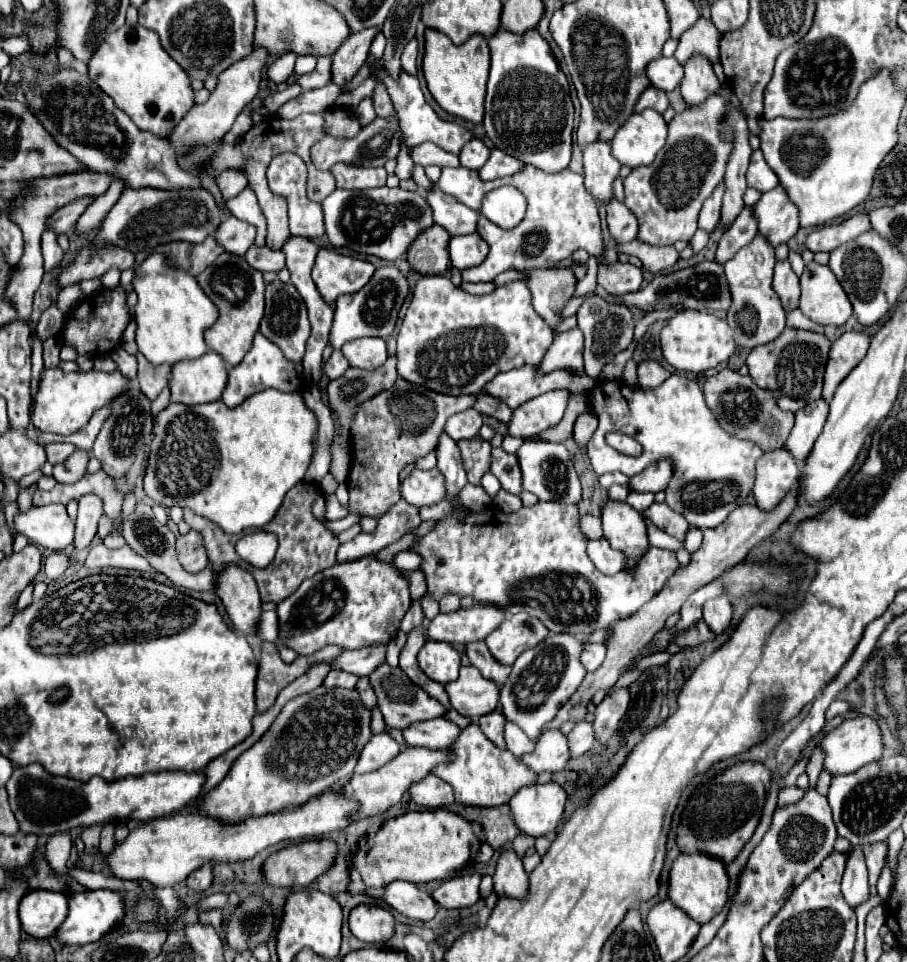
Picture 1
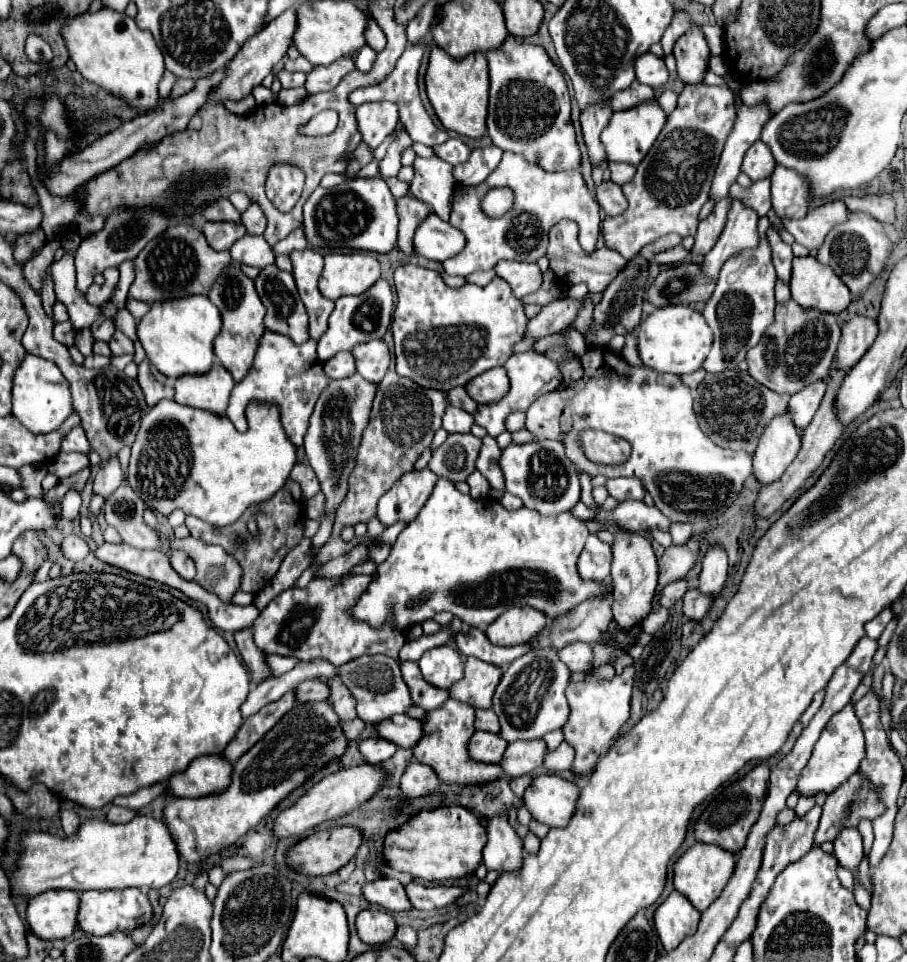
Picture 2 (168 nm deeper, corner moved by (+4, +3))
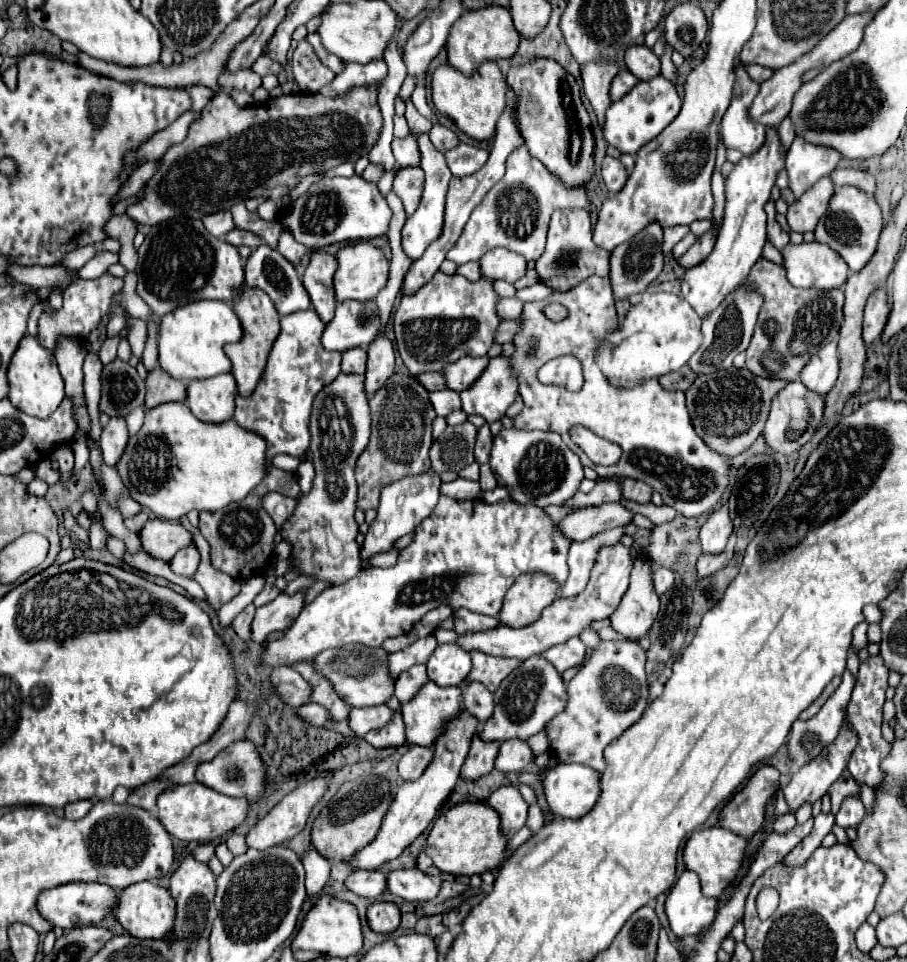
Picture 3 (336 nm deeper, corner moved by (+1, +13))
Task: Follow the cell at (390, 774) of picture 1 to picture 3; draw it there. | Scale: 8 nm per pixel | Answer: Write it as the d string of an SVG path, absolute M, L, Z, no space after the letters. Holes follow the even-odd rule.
M326 773L324 777L316 777L304 785L300 785L298 789L294 789L290 795L286 795L278 805L274 805L262 819L258 819L258 823L248 831L246 835L246 845L248 847L254 847L254 849L266 849L266 847L272 847L272 845L278 845L278 843L284 843L284 841L290 841L294 835L298 835L306 821L308 821L308 815L312 811L312 807L320 801L320 797L324 795L326 791L326 783L328 783L328 777L330 773Z

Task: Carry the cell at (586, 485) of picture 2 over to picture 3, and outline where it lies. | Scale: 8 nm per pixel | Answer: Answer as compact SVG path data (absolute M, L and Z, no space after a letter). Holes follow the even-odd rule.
M608 503L608 505L598 505L592 509L578 509L570 515L566 515L558 523L558 529L570 541L578 543L578 541L586 541L588 537L594 537L606 529L628 525L630 521L632 521L632 513L626 507L622 507L620 503Z

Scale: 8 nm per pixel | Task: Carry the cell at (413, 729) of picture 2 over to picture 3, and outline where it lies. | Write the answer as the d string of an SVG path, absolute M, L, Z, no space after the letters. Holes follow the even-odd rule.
M376 705L368 709L350 709L348 713L348 727L354 731L356 737L364 737L372 729L380 729L392 719L392 709L386 705Z

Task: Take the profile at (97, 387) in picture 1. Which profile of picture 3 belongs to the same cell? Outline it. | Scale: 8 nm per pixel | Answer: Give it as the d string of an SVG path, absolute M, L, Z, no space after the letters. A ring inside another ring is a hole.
M32 335L22 337L16 353L12 355L6 375L8 375L8 385L10 385L8 399L12 401L14 407L18 407L20 411L32 417L46 419L50 413L56 411L56 407L64 399L64 379L60 377L56 359L46 349L40 349L40 343Z

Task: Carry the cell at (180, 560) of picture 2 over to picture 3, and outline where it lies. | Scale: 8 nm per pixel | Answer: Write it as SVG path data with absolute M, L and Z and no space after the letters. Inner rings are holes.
M188 545L184 549L180 549L172 559L170 559L170 569L176 575L184 575L184 577L192 577L198 569L200 563L200 553L194 545Z

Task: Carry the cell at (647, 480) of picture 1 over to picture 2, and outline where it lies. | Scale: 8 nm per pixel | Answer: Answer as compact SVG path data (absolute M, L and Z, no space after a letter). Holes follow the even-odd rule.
M617 477L617 479L609 479L607 481L607 491L611 497L619 499L619 501L627 501L627 499L643 499L647 489L643 485L643 481L639 477Z

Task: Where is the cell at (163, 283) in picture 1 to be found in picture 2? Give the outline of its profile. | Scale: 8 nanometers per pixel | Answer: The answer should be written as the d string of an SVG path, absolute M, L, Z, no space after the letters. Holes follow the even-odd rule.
M187 295L151 303L149 313L137 323L137 337L147 359L169 379L187 373L207 373L213 365L213 339L221 331L219 309L205 295Z

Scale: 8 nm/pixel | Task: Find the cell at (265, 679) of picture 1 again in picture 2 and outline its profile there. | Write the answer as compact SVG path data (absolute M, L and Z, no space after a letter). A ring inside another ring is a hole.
M251 631L237 633L235 643L237 643L239 653L243 657L243 663L251 675L251 687L257 687L261 681L273 677L273 671L267 663L267 653L255 645Z

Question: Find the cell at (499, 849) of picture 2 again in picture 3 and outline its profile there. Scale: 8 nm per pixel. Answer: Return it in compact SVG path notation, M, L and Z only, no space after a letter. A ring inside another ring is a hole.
M506 785L506 787L496 789L490 795L488 805L500 813L502 829L506 835L516 833L516 829L520 829L526 823L528 803L522 799L518 787L514 787L514 785Z

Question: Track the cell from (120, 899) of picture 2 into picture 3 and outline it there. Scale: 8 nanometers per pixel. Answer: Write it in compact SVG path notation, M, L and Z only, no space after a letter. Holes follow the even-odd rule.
M142 881L136 885L130 885L120 891L120 901L114 913L116 921L132 935L138 939L164 939L172 929L174 929L174 917L176 917L176 901L168 893L168 889Z

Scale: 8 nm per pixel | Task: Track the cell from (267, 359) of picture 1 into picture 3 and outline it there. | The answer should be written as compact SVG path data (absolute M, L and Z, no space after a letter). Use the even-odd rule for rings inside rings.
M314 309L290 313L282 317L280 323L282 331L270 351L268 365L258 387L254 389L252 397L236 395L236 413L234 413L234 421L242 429L260 435L266 441L268 463L278 453L286 453L292 457L306 455L310 445L308 423L312 413L312 401L320 393L320 389L324 385L330 385L340 373L340 353L326 351L320 345L324 323L320 321Z

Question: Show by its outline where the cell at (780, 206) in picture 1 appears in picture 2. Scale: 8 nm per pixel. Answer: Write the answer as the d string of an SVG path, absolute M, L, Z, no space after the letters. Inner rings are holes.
M775 167L771 175L771 203L781 219L801 219L807 215L809 203L805 203L805 183L801 183L795 171Z

